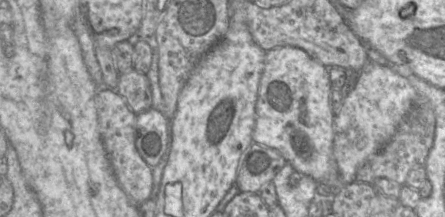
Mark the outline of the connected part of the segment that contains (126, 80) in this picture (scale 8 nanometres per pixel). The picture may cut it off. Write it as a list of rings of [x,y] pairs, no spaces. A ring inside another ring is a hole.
[[[135,69],[121,73],[115,90],[123,97],[135,114],[152,107],[151,85],[146,74]]]

